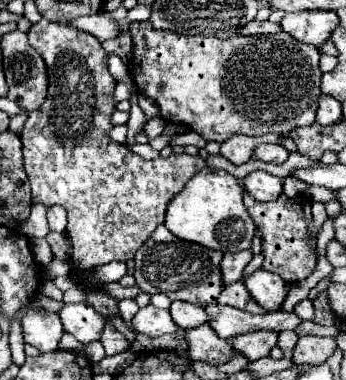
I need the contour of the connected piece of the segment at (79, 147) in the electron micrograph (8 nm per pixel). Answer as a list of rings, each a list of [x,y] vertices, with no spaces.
[[[38,21],[28,31],[30,45],[38,51],[38,55],[44,59],[48,67],[48,101],[34,113],[28,113],[28,119],[22,127],[20,139],[22,139],[22,153],[24,153],[24,169],[30,179],[32,187],[32,203],[42,203],[46,207],[60,205],[68,211],[68,227],[66,237],[72,243],[72,275],[76,275],[78,287],[86,291],[86,301],[106,319],[104,331],[100,335],[100,343],[104,347],[106,356],[116,355],[124,349],[128,349],[126,337],[116,330],[112,317],[118,315],[118,301],[110,295],[106,295],[98,285],[82,283],[82,275],[88,275],[92,269],[110,263],[110,261],[128,261],[136,255],[136,251],[144,245],[144,241],[154,233],[158,225],[164,223],[164,213],[168,201],[184,187],[184,181],[188,181],[194,173],[198,173],[202,167],[206,167],[204,159],[200,155],[188,155],[188,153],[172,153],[164,159],[142,159],[136,153],[132,153],[128,147],[114,143],[110,139],[112,129],[112,113],[116,109],[114,101],[114,87],[116,81],[108,73],[108,55],[100,41],[92,37],[90,33],[78,31],[68,25],[52,23],[52,21]]]

